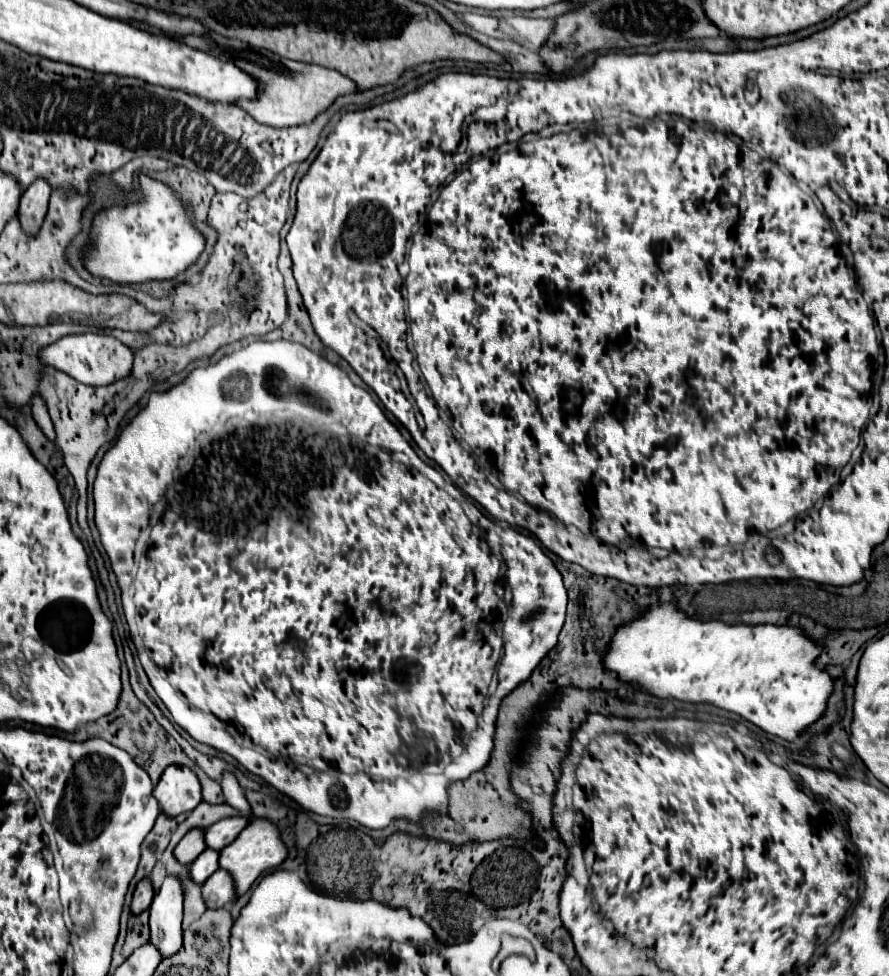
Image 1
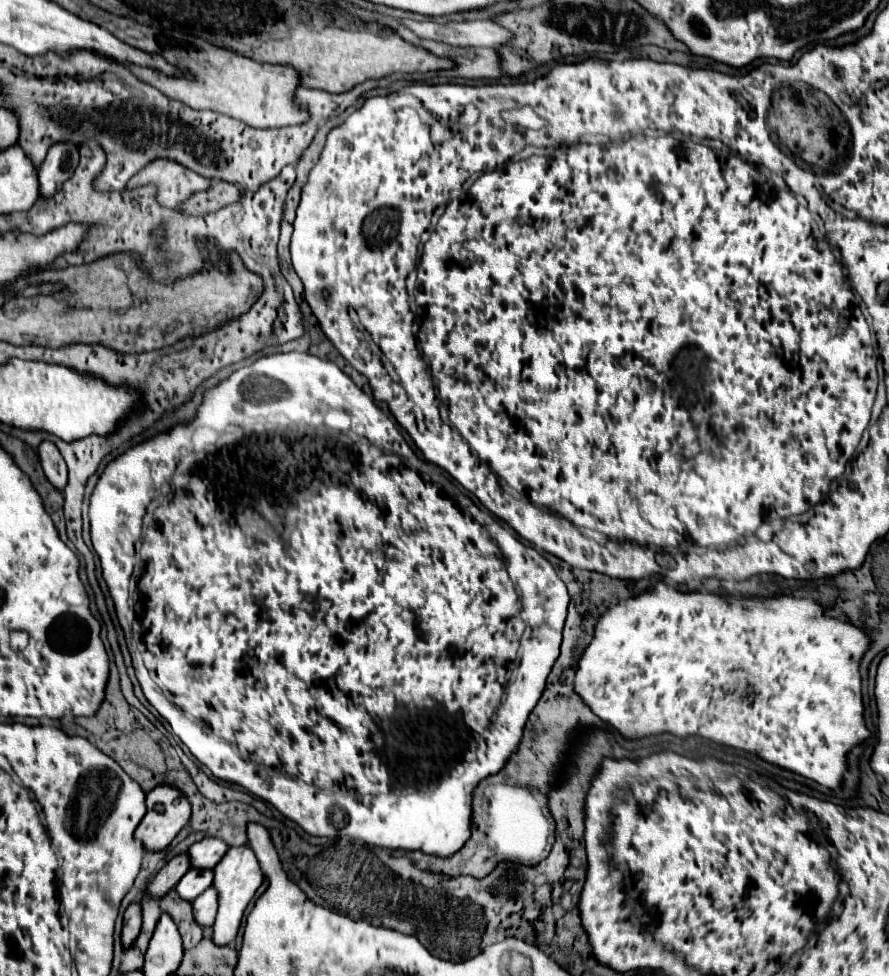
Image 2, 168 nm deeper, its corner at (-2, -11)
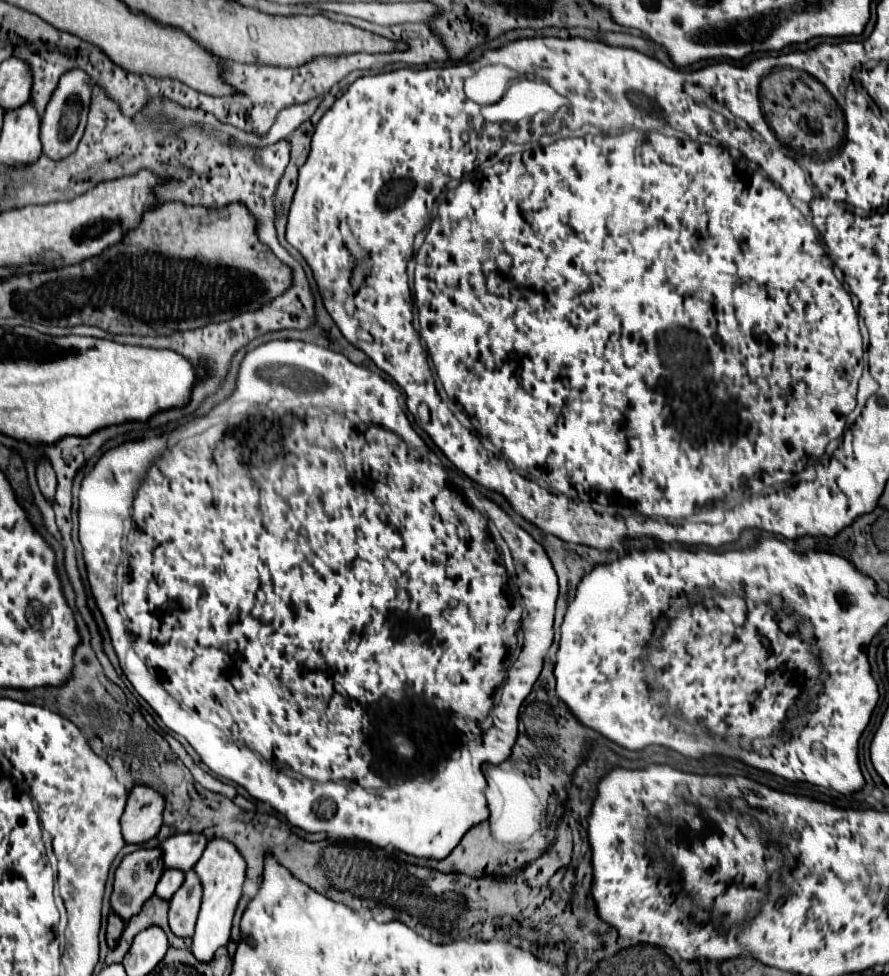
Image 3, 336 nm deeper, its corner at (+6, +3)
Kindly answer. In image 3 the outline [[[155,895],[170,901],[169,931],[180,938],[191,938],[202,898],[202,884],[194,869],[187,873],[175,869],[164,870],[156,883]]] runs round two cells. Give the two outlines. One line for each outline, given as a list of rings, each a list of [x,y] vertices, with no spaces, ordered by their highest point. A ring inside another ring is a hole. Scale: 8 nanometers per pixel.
[[[175,869],[164,870],[155,887],[155,895],[170,901],[185,880],[185,872]]]
[[[192,869],[185,873],[182,886],[178,888],[170,900],[170,910],[168,910],[169,931],[184,939],[194,935],[201,898],[202,884]]]

